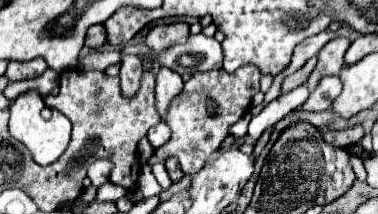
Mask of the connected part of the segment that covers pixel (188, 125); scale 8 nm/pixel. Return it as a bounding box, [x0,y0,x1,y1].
[156,64,260,174]

